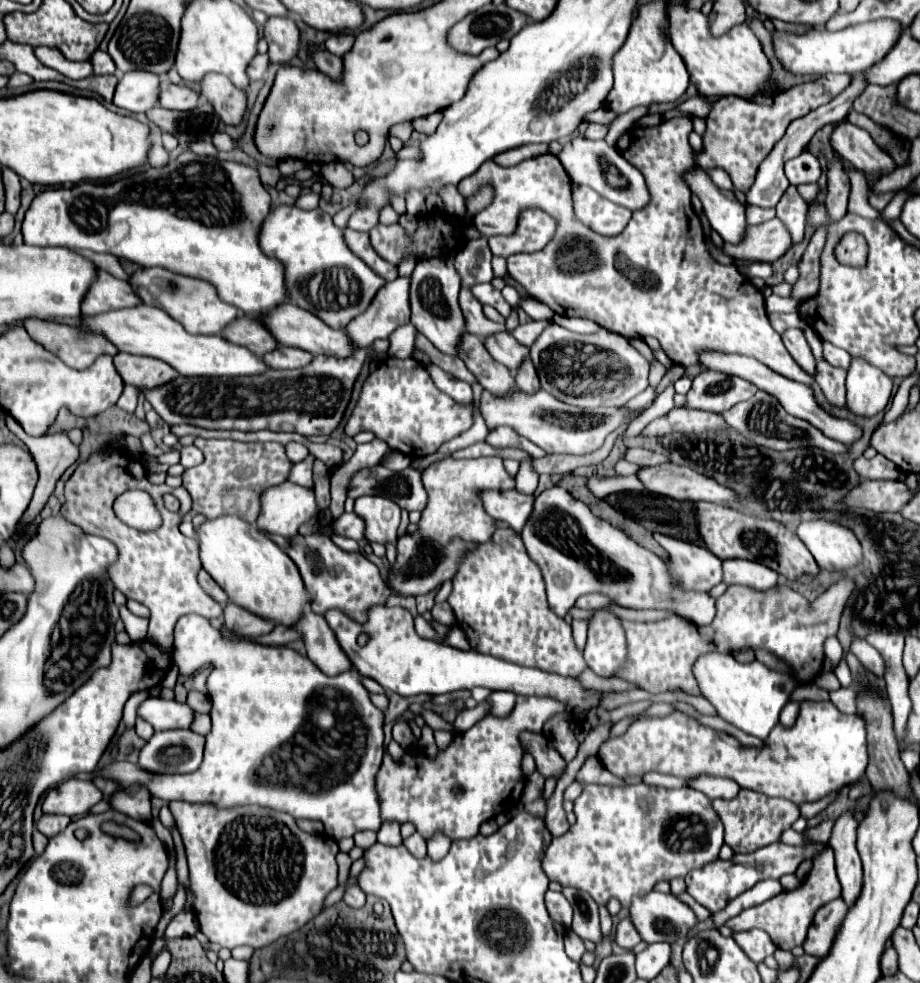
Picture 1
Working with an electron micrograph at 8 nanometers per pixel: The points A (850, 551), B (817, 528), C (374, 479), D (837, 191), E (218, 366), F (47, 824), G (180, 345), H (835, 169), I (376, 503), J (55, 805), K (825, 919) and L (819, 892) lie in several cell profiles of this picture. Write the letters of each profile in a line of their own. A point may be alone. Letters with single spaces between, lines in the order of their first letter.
A B
C
D H
E G
F
I
J
K
L

